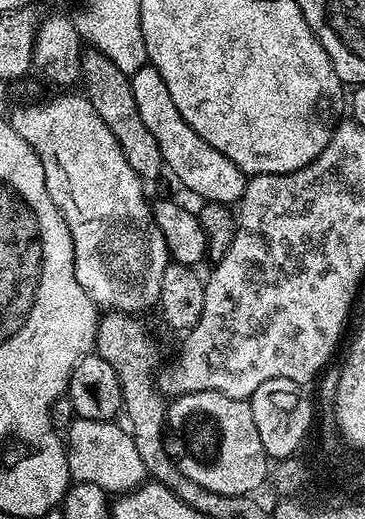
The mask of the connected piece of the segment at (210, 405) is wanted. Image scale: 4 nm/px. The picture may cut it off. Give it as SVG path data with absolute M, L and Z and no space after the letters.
M216 390L172 397L165 427L167 451L179 471L193 484L218 494L250 495L267 478L269 457L253 424L250 401L230 398Z

